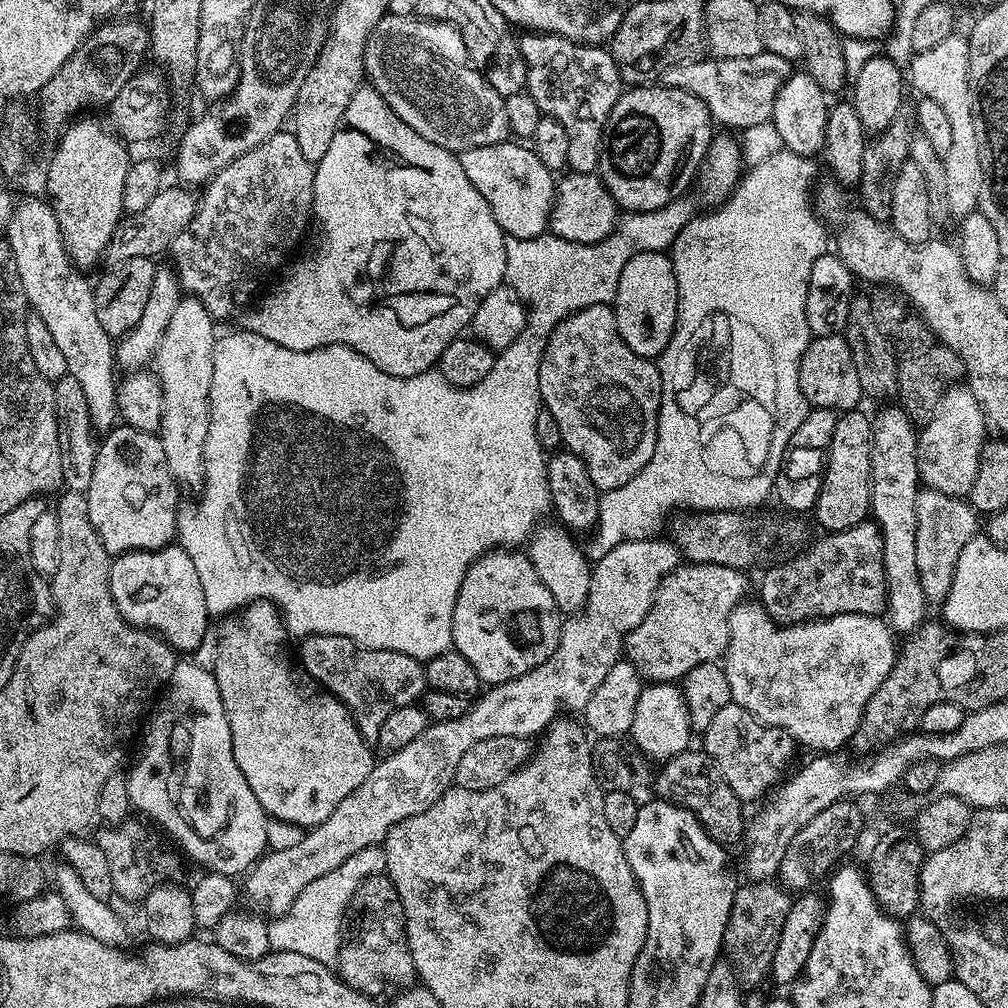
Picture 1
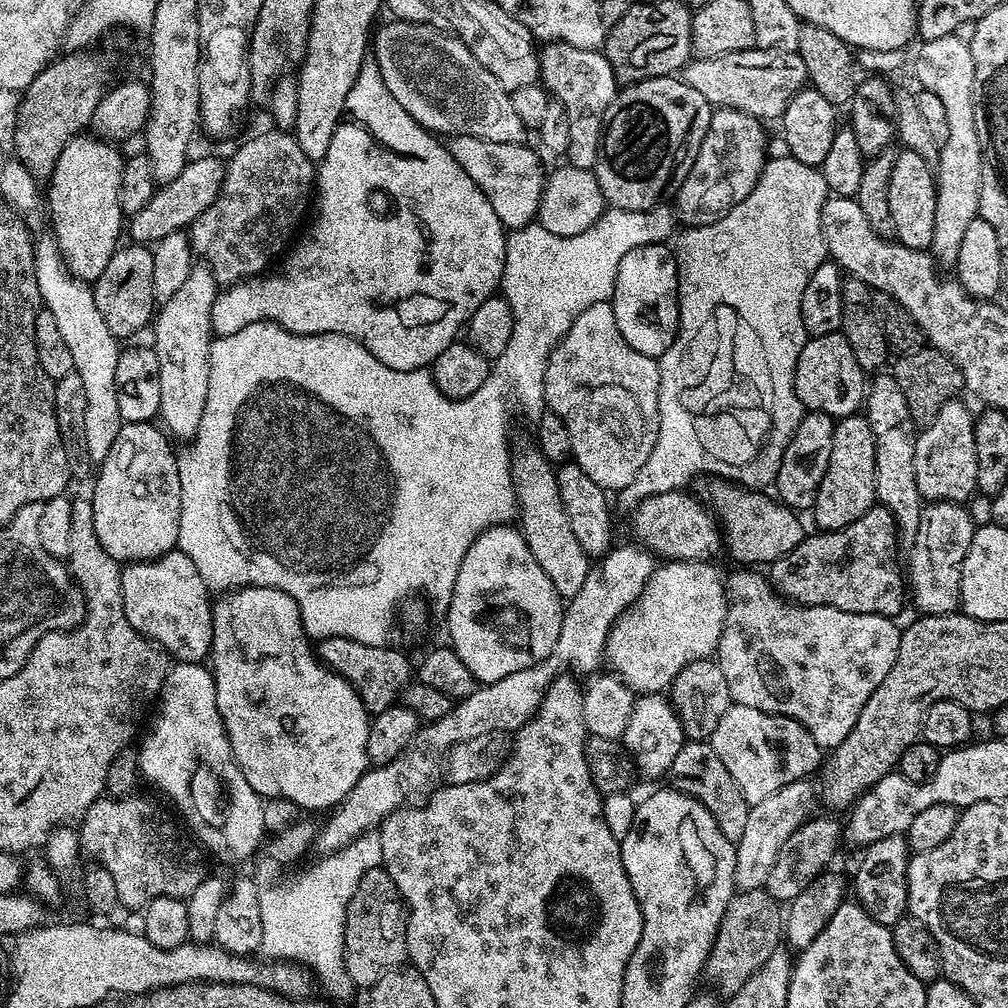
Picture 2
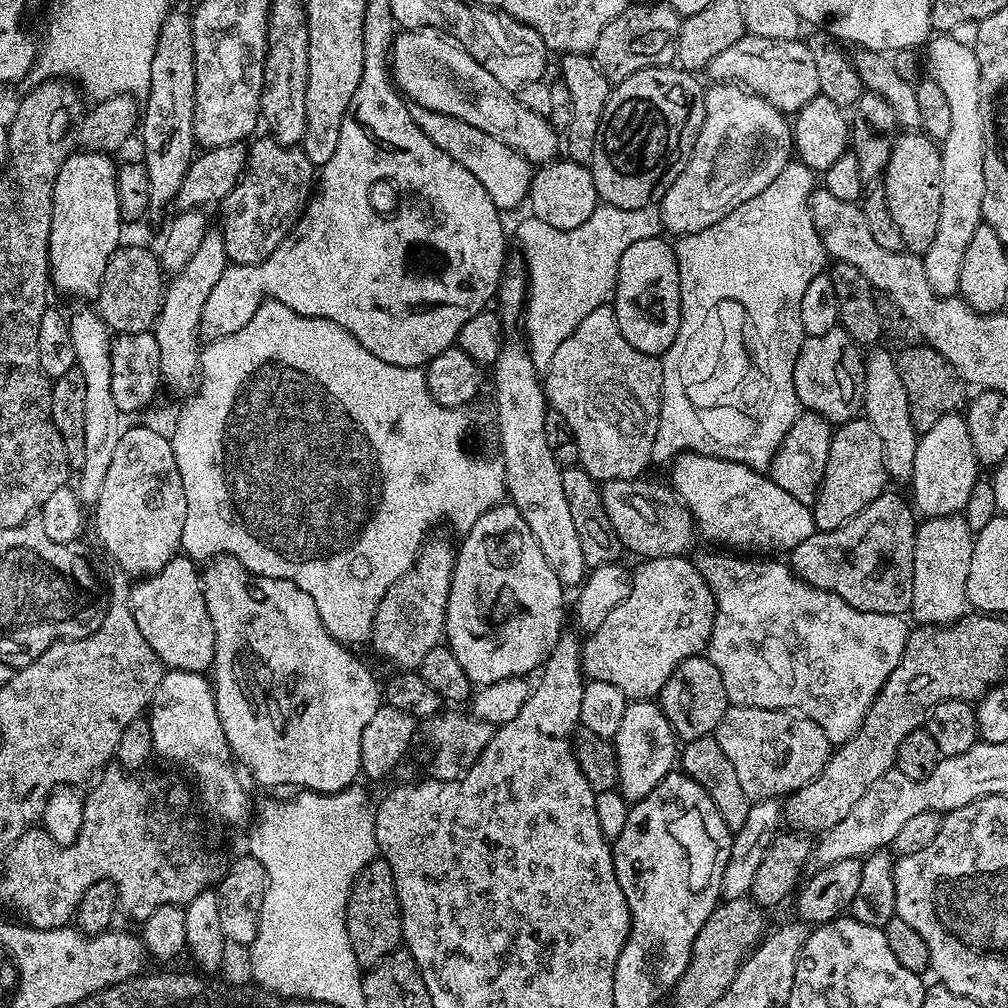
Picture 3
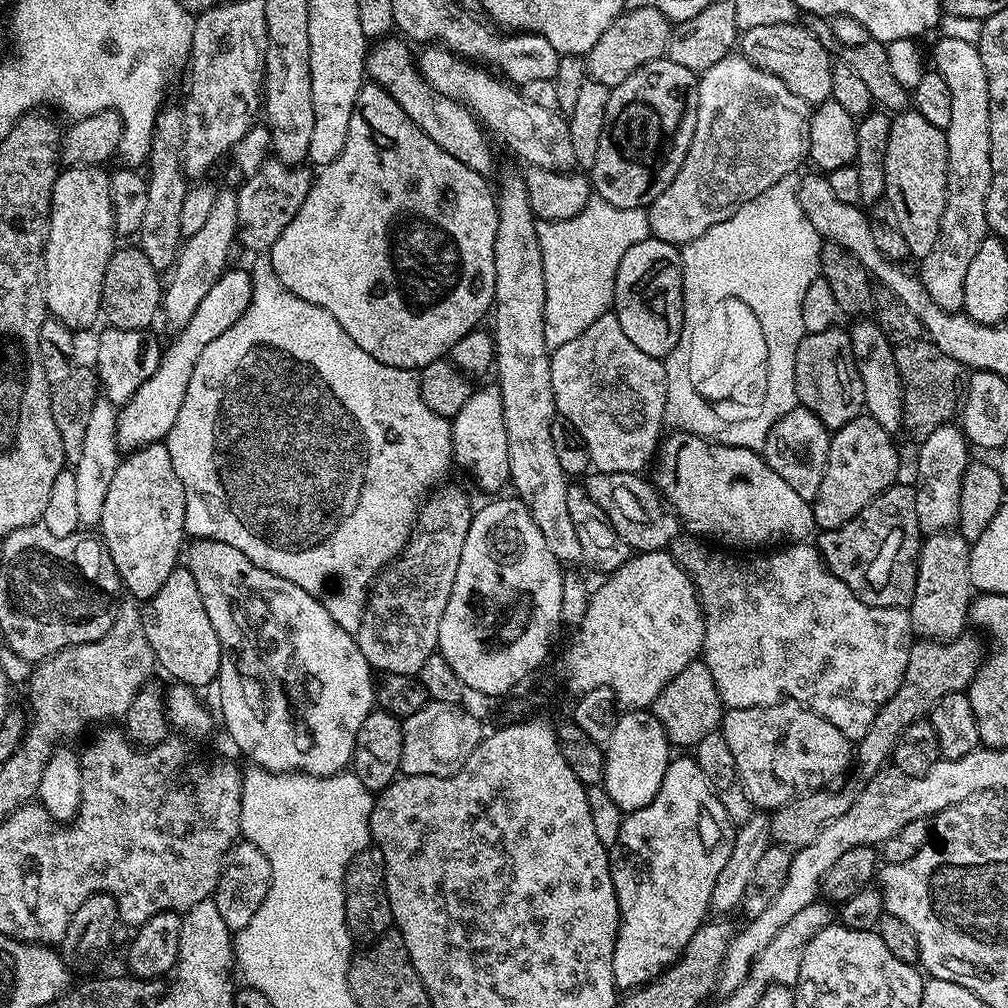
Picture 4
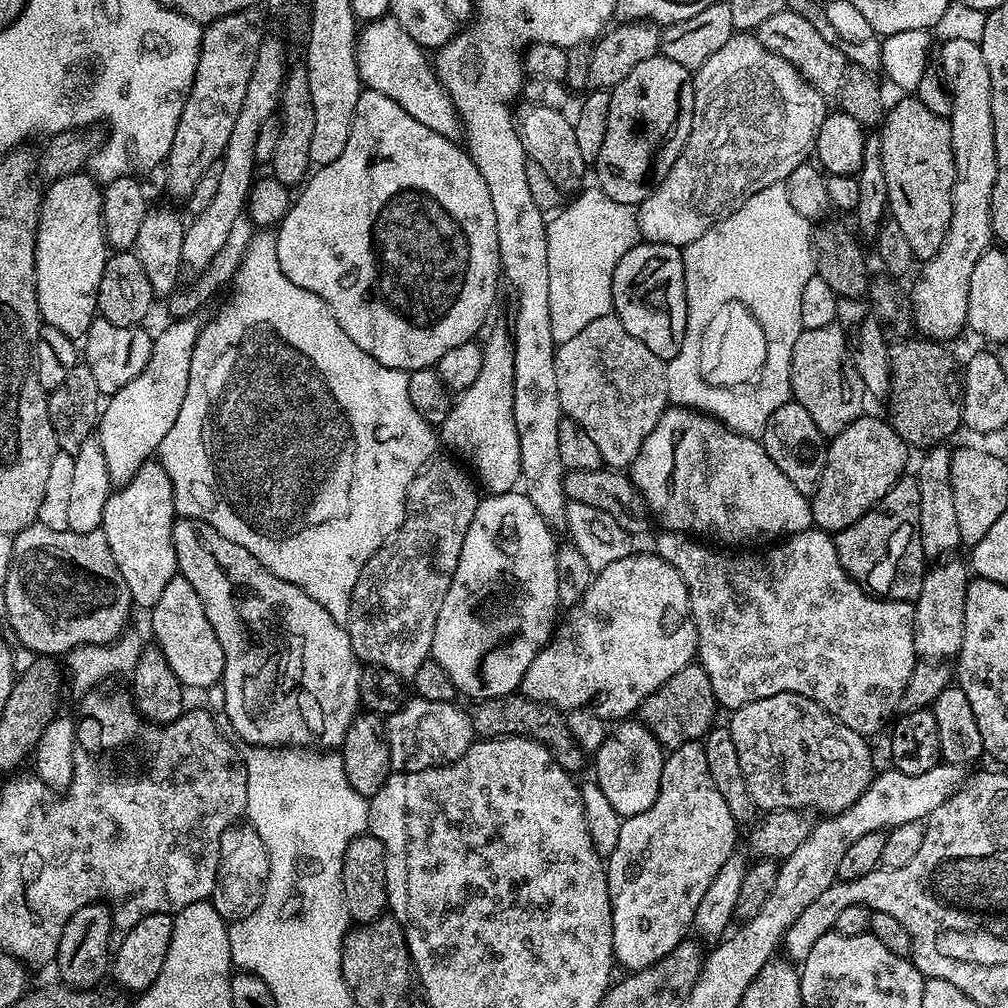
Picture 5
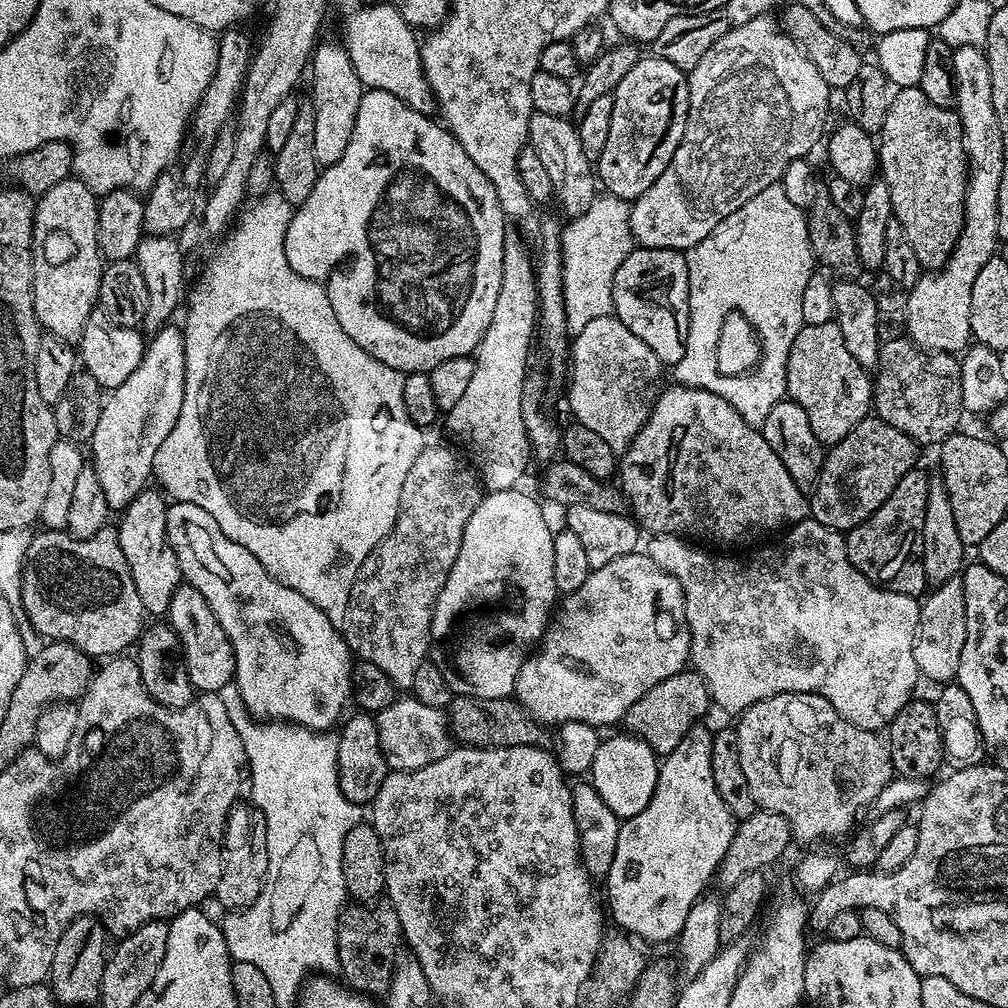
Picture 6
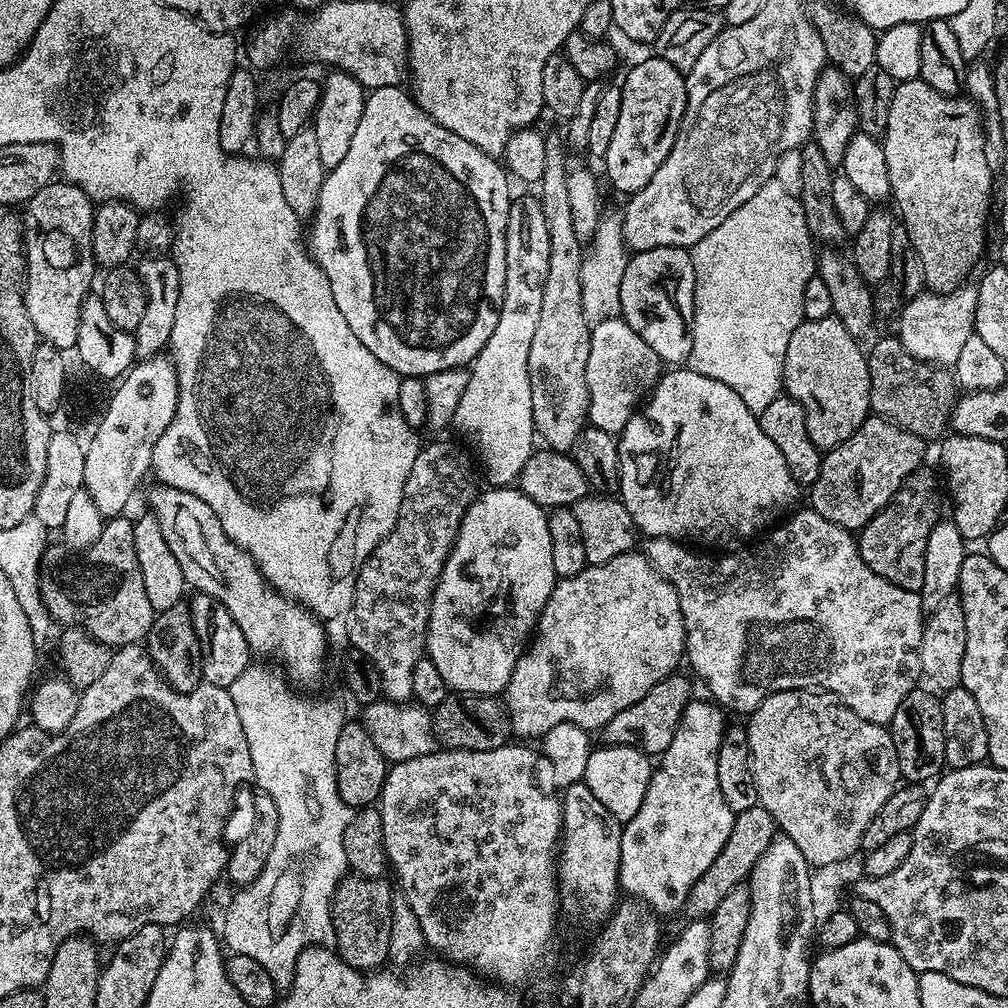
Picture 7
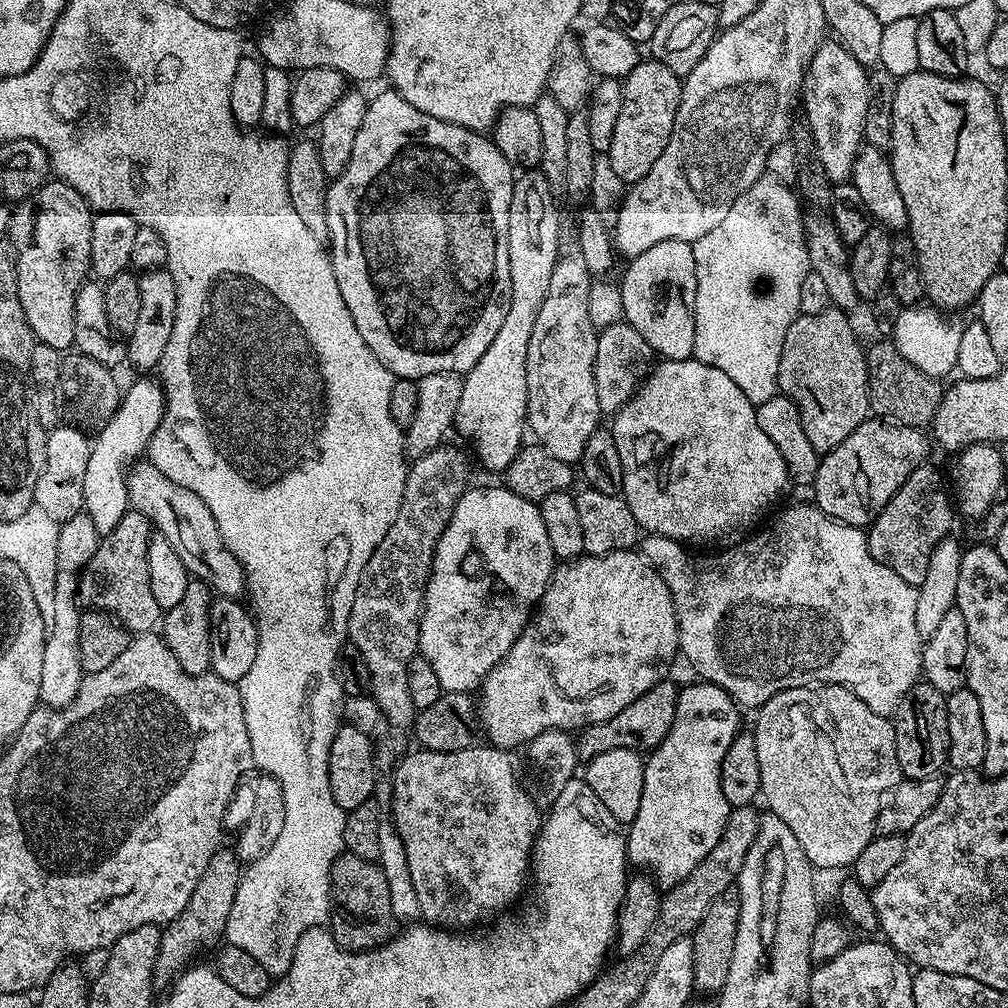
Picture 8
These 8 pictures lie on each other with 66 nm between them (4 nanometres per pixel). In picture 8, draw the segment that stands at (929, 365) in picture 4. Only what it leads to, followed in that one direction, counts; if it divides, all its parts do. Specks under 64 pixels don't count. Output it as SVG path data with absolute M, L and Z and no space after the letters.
M888 345L867 349L872 359L872 374L868 378L868 406L873 417L921 430L931 425L944 397L945 385L937 377L920 375L907 367Z

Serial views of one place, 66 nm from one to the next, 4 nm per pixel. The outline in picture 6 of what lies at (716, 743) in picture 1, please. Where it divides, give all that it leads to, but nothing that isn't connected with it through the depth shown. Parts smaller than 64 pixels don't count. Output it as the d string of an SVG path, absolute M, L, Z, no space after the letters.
M787 692L771 696L762 702L754 702L754 706L739 713L738 720L740 720L740 724L735 725L738 734L738 754L742 757L742 771L746 773L746 782L750 782L750 794L754 794L757 809L782 814L782 818L786 818L786 822L790 826L793 837L797 841L801 840L802 843L808 844L804 846L815 845L812 844L815 840L832 840L835 836L844 835L847 837L857 827L858 821L861 819L861 817L859 818L860 811L863 808L871 809L875 805L878 794L882 794L882 786L886 786L894 778L892 755L888 752L887 743L877 733L862 730L858 726L846 722L836 713L834 706L830 706L830 702L826 702L826 698L813 692Z

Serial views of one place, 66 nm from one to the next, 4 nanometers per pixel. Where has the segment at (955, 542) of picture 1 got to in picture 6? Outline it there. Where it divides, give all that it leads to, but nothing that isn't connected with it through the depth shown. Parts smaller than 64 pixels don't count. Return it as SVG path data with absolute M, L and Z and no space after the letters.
M959 578L937 584L931 591L923 597L920 606L914 662L925 681L933 680L936 686L943 686L955 681L958 662L962 662L962 646L966 646L966 594Z

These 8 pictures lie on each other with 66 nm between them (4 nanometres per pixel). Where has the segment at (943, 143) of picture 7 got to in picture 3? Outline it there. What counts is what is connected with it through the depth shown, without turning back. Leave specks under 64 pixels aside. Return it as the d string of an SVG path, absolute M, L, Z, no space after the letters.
M905 131L897 135L888 169L882 177L882 191L888 203L890 218L894 218L894 226L898 226L902 234L905 249L917 254L923 254L928 249L938 230L938 210L942 206L940 149L941 145L923 131Z

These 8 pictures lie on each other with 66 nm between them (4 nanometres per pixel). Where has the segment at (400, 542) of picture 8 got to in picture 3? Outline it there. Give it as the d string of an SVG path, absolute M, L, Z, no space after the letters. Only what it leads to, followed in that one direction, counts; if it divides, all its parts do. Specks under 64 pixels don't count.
M435 536L425 540L411 570L386 590L374 614L370 645L382 659L396 664L392 666L400 670L419 669L422 658L426 658L429 650L437 648L444 636L444 619L458 548L446 537Z

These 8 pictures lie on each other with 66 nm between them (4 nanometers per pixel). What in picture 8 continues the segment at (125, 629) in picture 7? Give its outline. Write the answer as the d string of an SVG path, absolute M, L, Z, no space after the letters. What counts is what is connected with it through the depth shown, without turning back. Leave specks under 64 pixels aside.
M128 511L118 526L114 526L114 530L101 535L98 550L94 550L94 558L86 562L80 573L79 599L85 605L88 603L89 609L107 612L132 634L151 632L162 620L162 609L150 591L150 568L146 566L148 542L153 535L154 529L144 515Z

